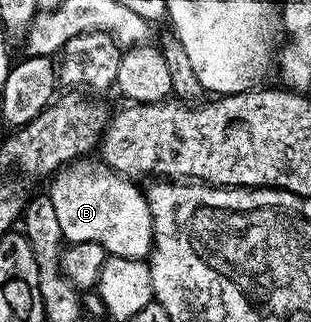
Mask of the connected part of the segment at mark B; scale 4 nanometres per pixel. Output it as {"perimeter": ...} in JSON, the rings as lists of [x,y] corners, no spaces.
{"perimeter":[[[81,158],[62,167],[52,177],[53,185],[47,188],[47,195],[51,198],[51,206],[55,206],[59,227],[63,230],[66,241],[69,244],[98,244],[103,246],[103,250],[109,256],[145,260],[153,247],[153,219],[142,189],[137,189],[132,179],[112,172],[104,162],[88,164],[89,162],[88,159]]]}

